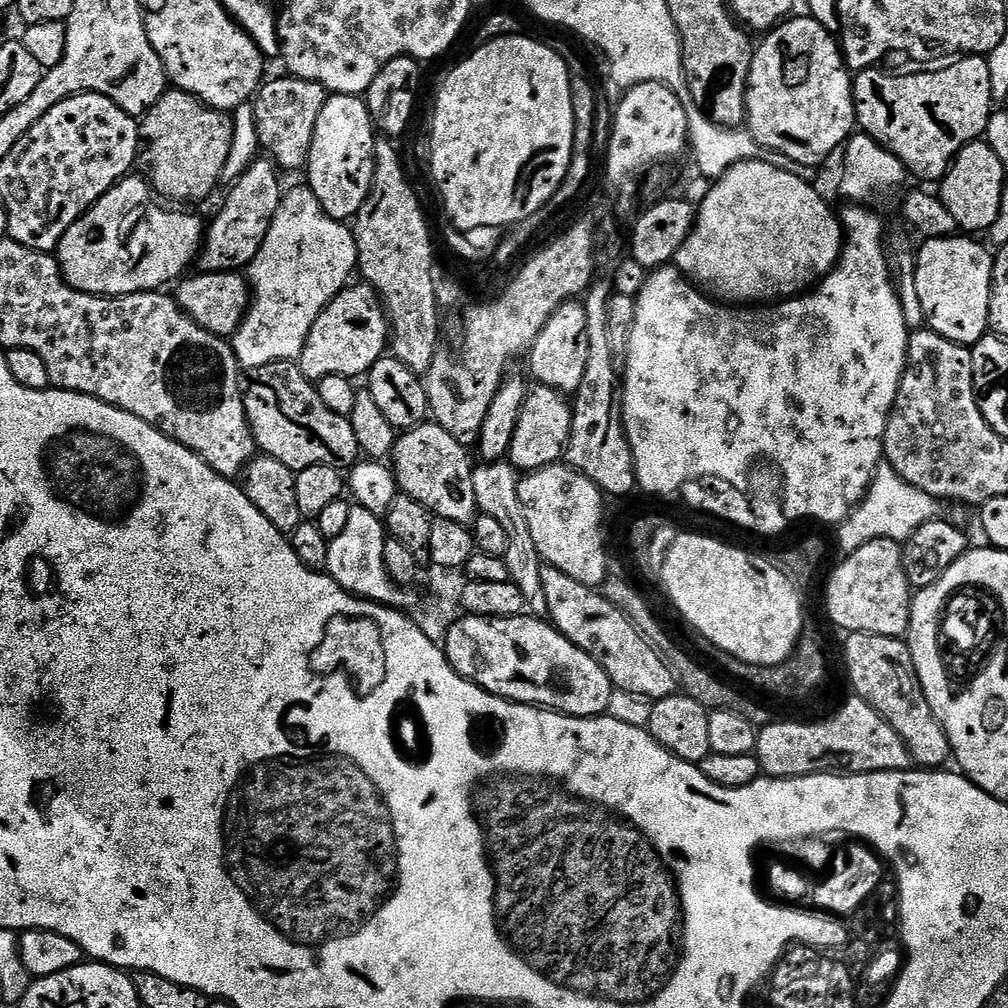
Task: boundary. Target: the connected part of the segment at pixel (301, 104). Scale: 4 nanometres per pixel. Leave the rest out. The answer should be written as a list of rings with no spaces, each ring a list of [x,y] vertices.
[[[291,74],[283,75],[260,85],[254,97],[256,125],[263,155],[277,169],[296,172],[299,168],[301,171],[308,167],[314,126],[318,126],[318,114],[322,114],[322,106],[328,101],[329,93],[318,82],[303,80]]]

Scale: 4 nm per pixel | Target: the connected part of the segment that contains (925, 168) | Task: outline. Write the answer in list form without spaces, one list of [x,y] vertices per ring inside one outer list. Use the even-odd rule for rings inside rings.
[[[966,56],[949,64],[952,64],[949,68],[940,66],[935,70],[928,70],[932,72],[912,72],[909,76],[891,76],[888,72],[880,72],[879,67],[866,68],[855,73],[852,81],[852,97],[859,131],[874,138],[874,142],[894,154],[904,163],[905,169],[911,175],[913,172],[920,180],[943,180],[954,157],[967,144],[973,144],[985,135],[988,120],[994,111],[987,59],[982,56]]]

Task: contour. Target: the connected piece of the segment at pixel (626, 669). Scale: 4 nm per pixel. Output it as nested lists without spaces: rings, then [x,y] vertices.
[[[541,567],[540,578],[542,594],[546,594],[547,619],[552,627],[606,670],[615,691],[641,696],[649,702],[677,695],[676,675],[664,657],[632,625],[627,614],[604,597],[603,591],[588,588],[557,568]]]

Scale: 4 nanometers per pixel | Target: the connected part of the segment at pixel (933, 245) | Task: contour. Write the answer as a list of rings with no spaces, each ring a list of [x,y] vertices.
[[[964,234],[925,239],[916,252],[916,285],[927,327],[965,346],[976,344],[989,331],[994,256],[976,240]]]

